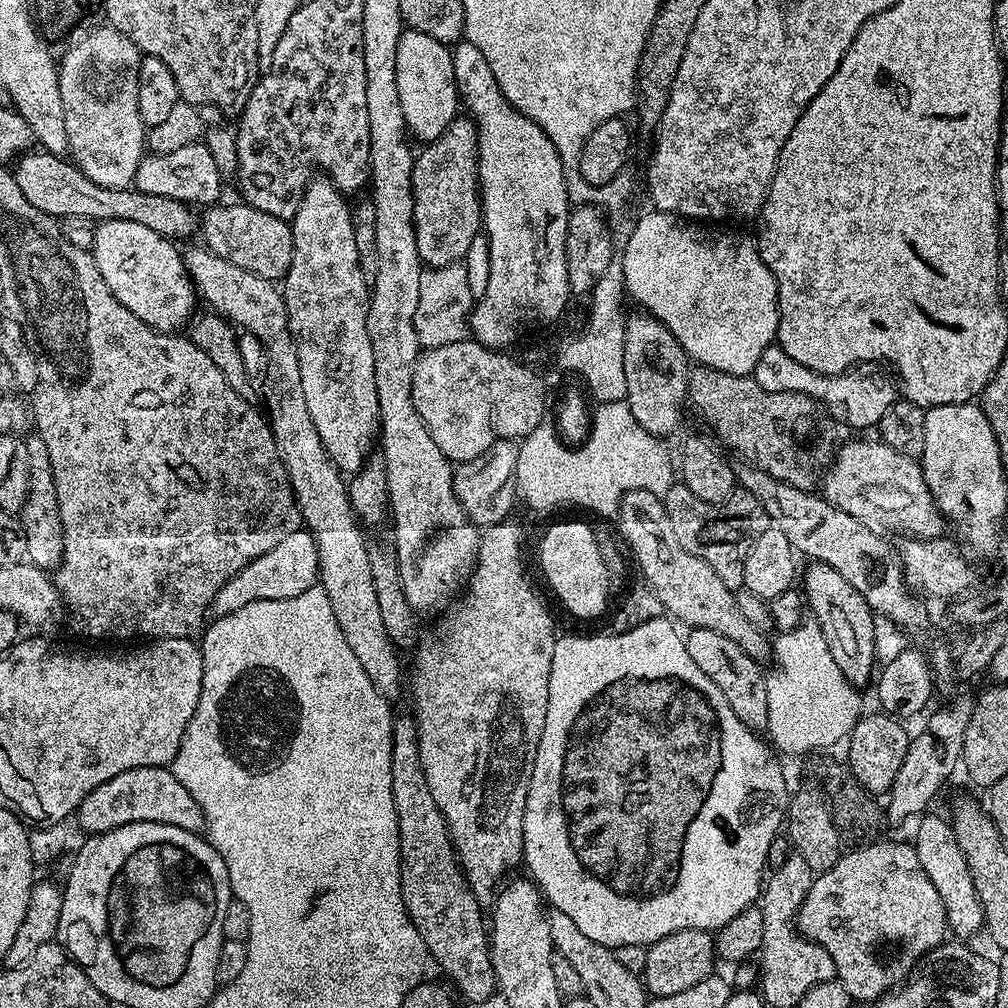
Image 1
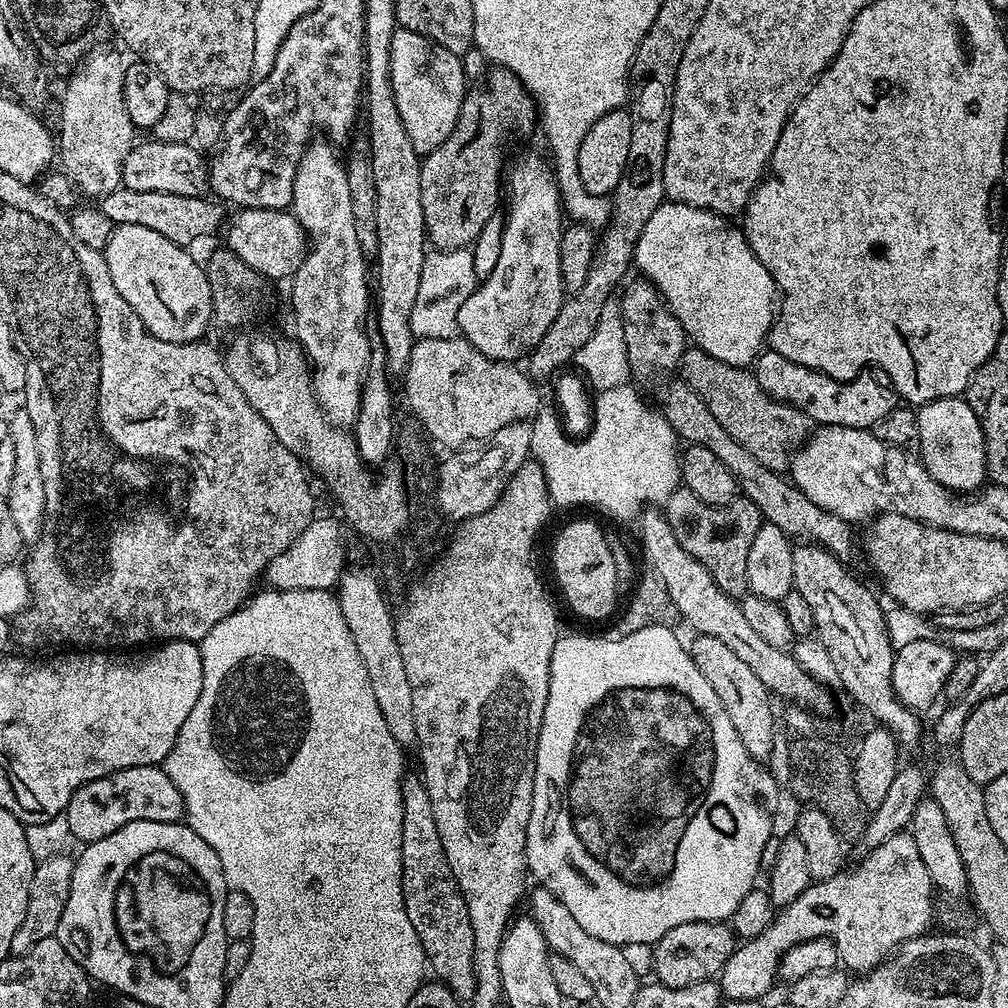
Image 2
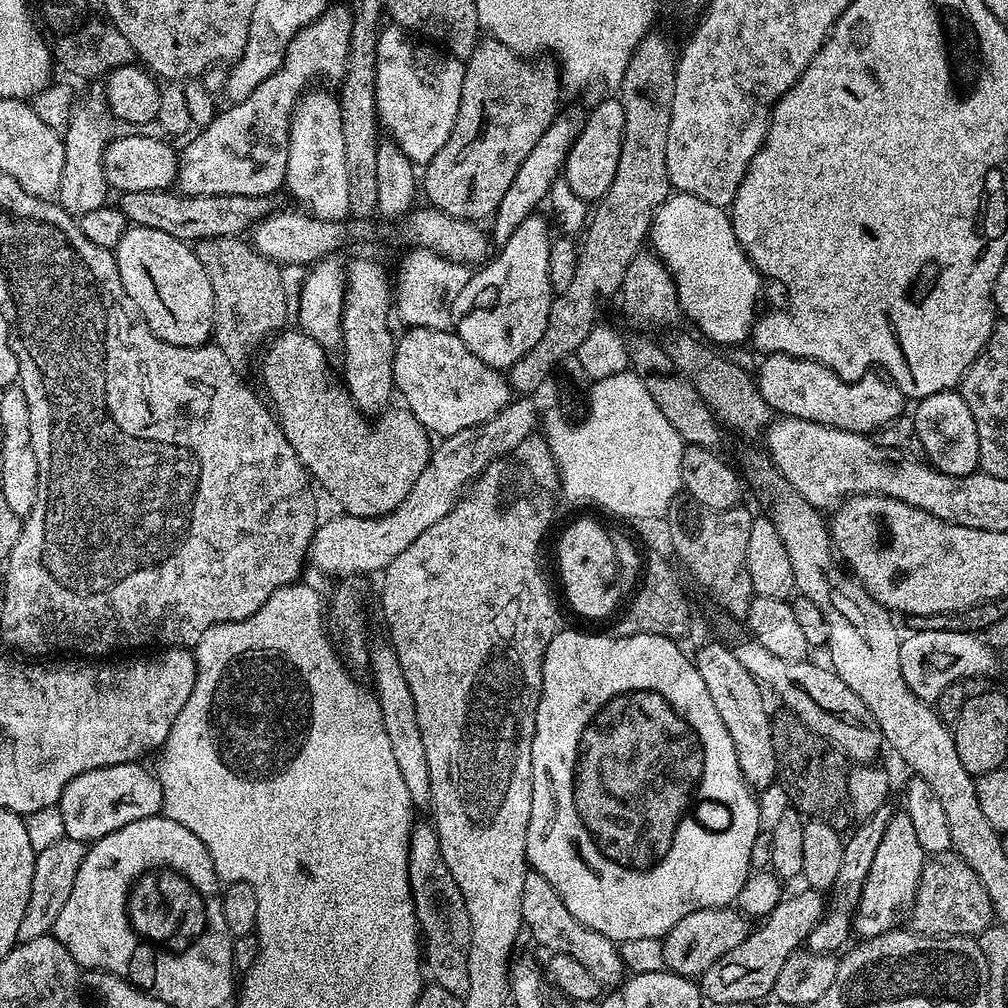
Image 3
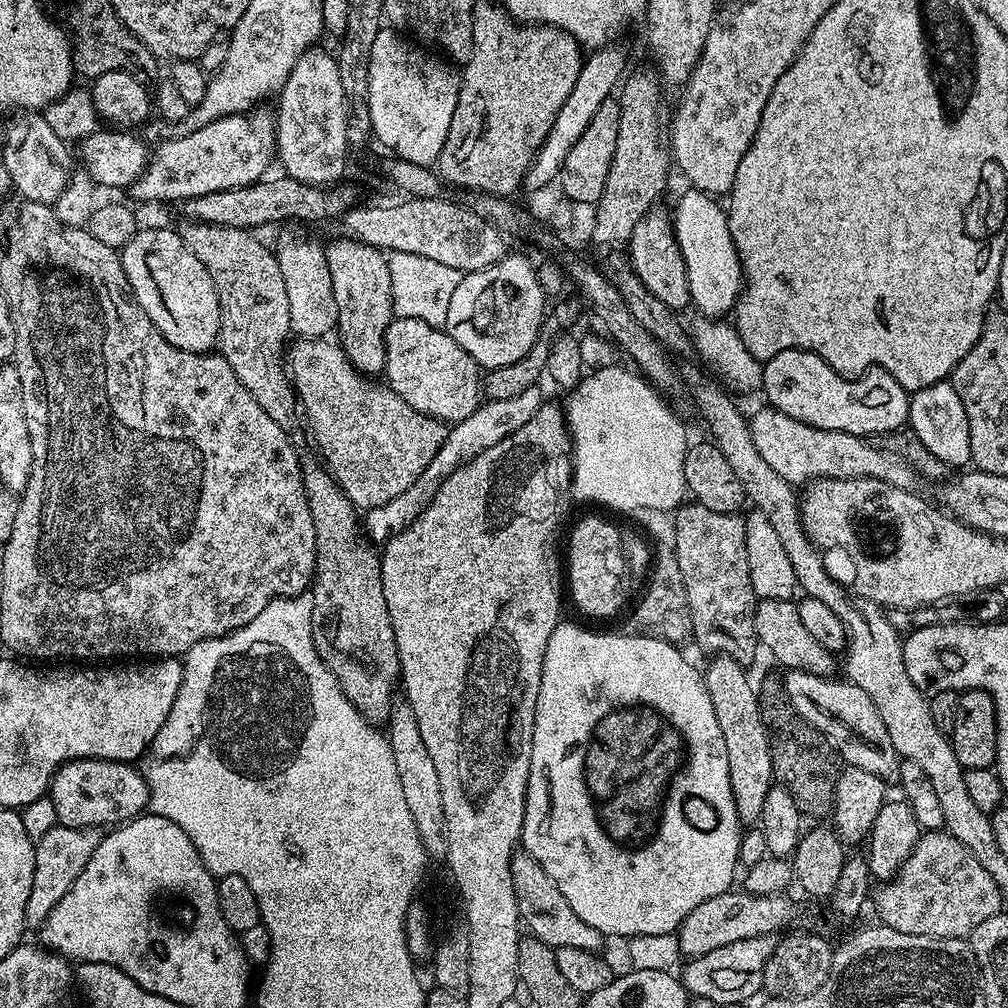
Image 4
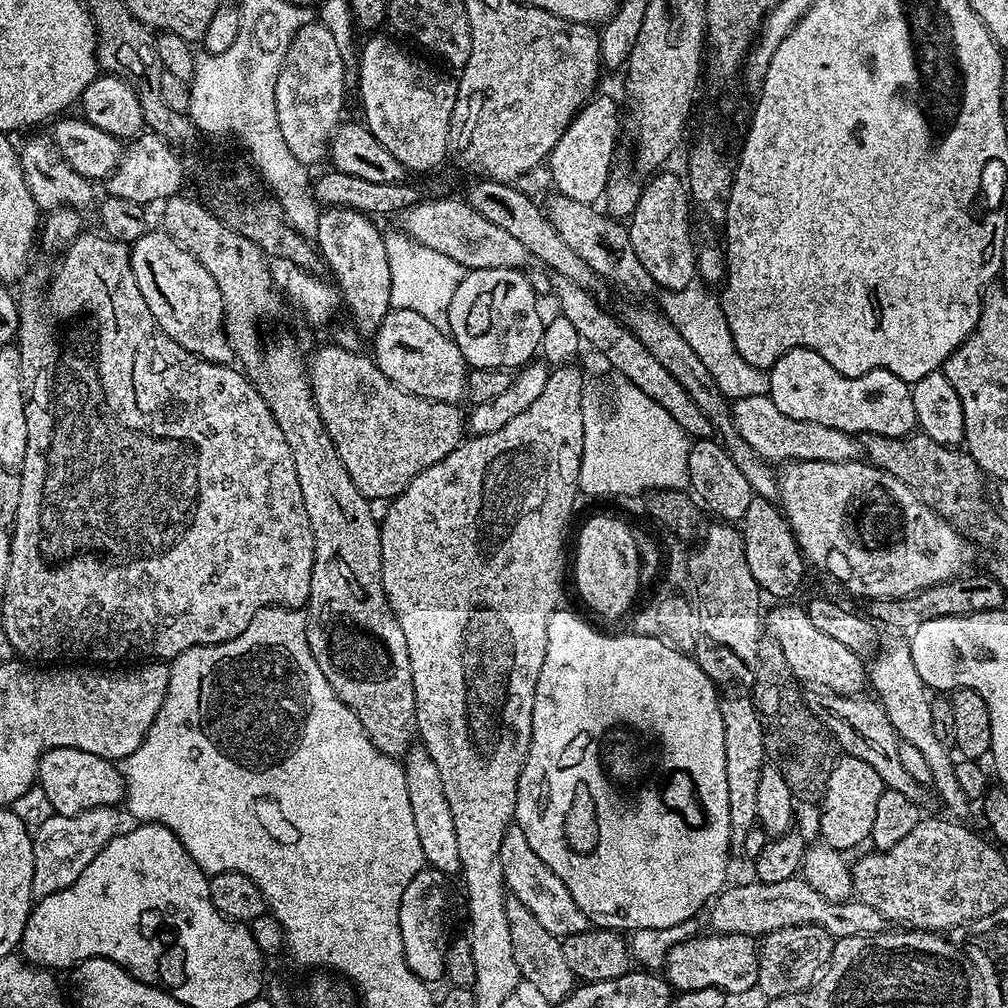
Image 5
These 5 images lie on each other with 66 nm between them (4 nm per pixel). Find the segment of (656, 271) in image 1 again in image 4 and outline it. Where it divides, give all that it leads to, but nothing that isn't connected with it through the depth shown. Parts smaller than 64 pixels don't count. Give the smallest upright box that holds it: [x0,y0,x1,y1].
[671,187,744,318]

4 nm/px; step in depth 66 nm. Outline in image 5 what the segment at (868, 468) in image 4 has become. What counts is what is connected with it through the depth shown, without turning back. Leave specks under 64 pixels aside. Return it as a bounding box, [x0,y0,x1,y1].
[731,394,862,462]

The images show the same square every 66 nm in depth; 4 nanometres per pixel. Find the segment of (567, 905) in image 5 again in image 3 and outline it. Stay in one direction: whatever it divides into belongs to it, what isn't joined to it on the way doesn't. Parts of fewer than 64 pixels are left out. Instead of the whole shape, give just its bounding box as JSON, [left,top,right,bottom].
[522,870,626,986]

